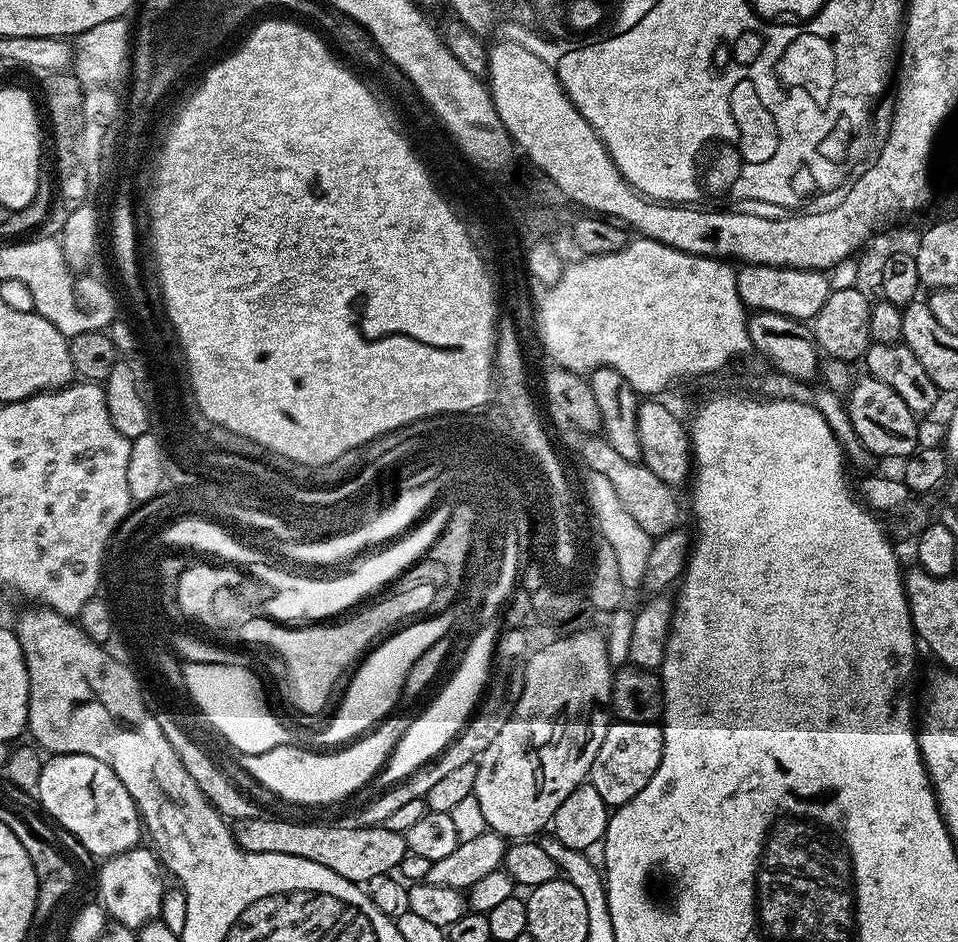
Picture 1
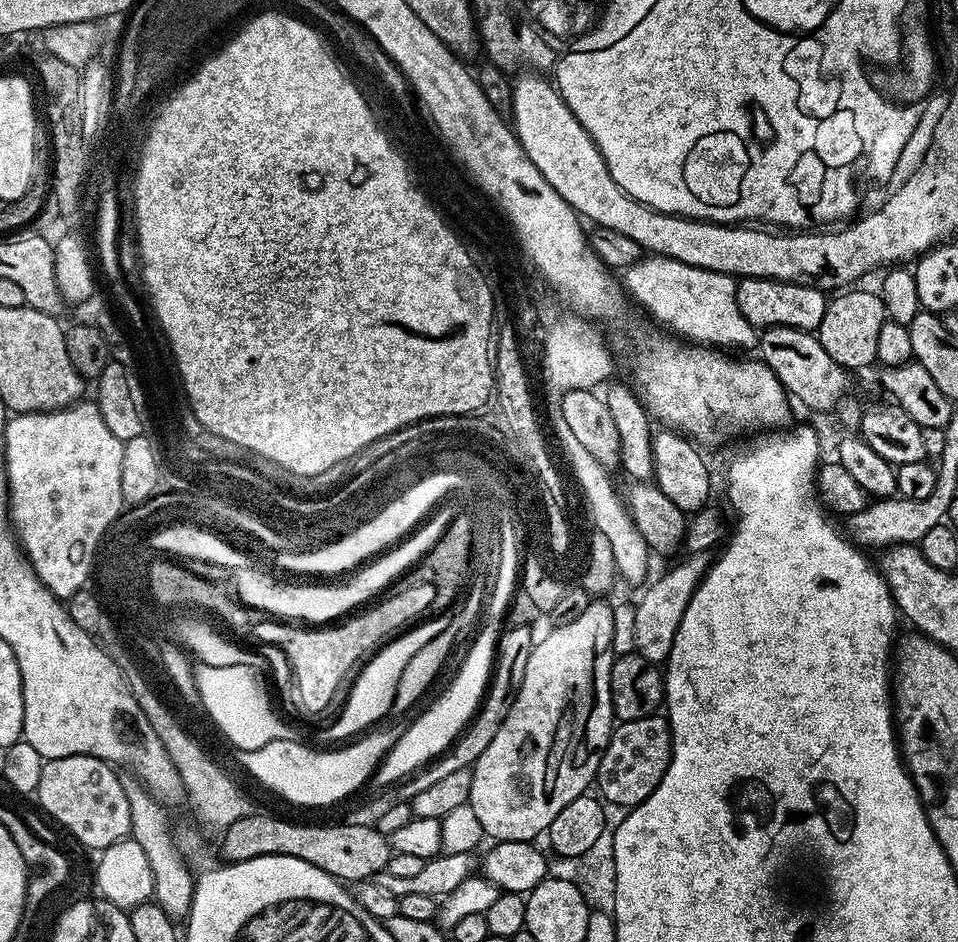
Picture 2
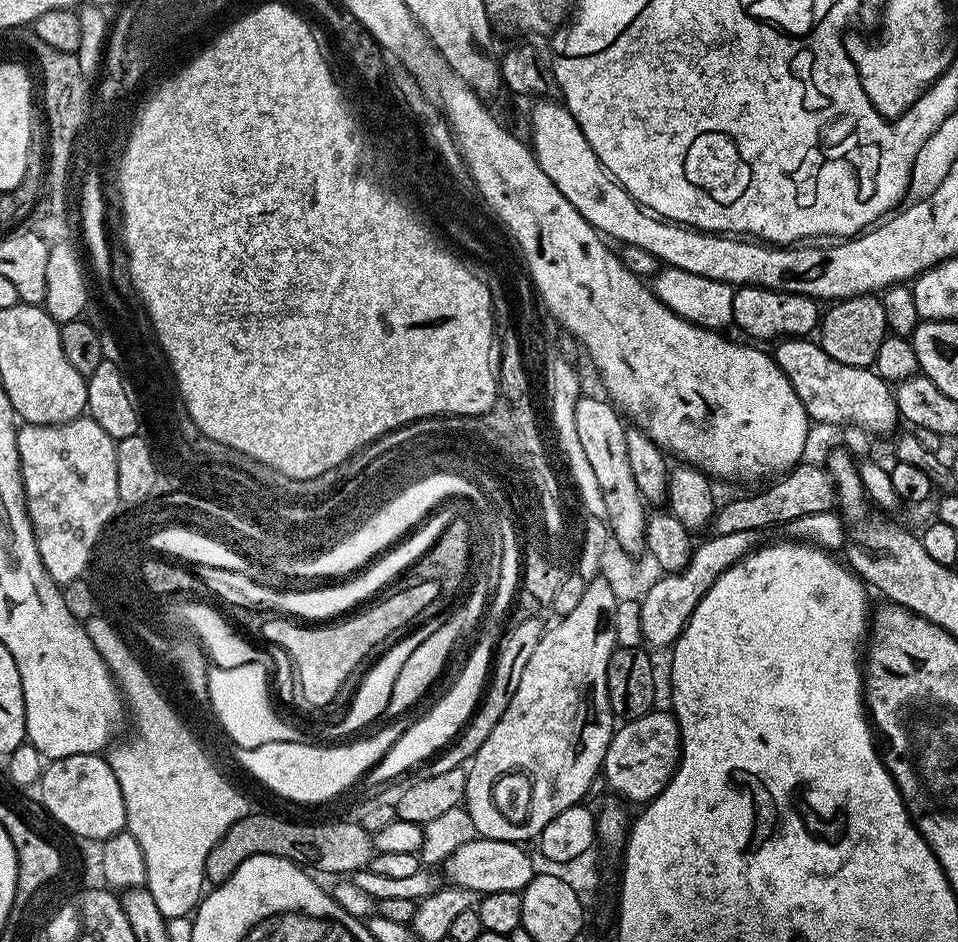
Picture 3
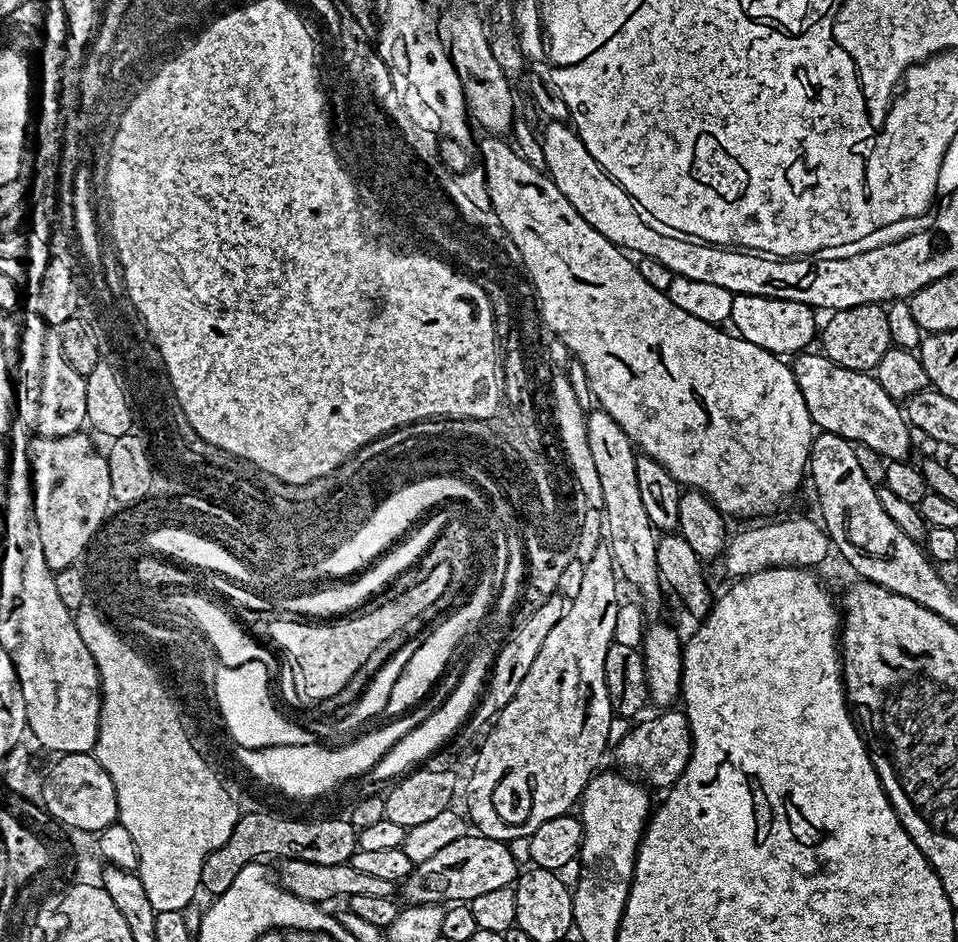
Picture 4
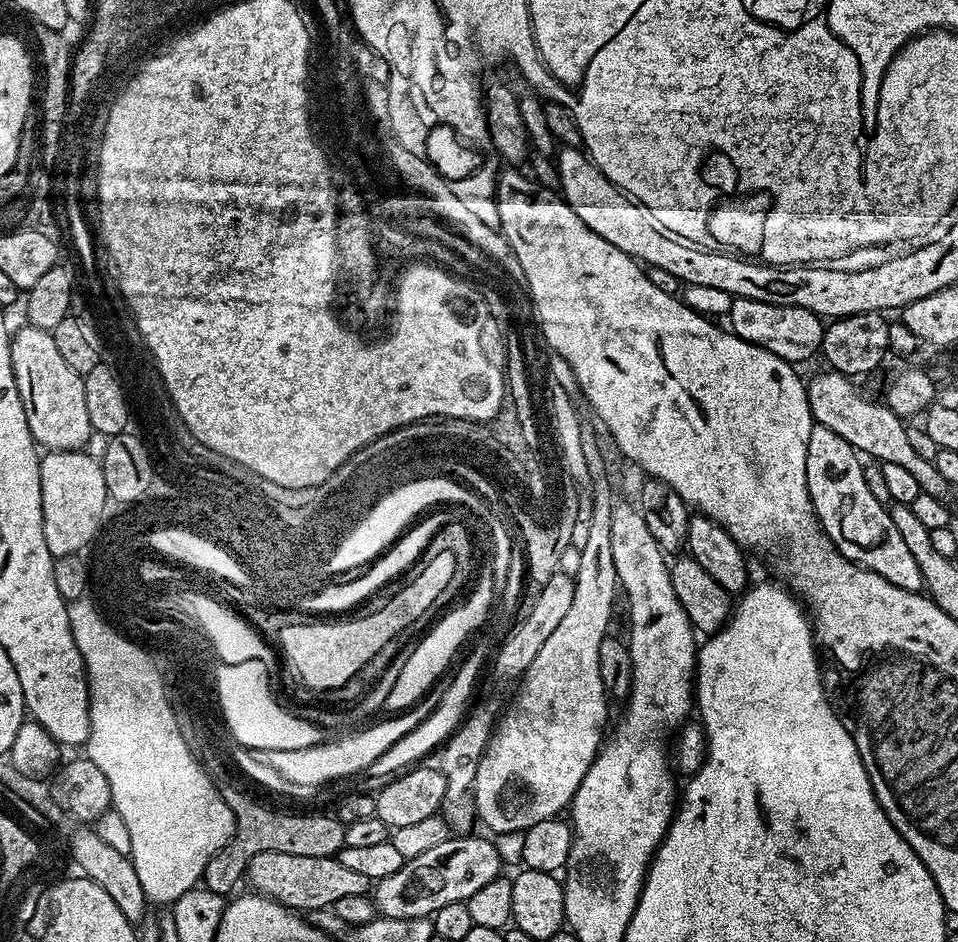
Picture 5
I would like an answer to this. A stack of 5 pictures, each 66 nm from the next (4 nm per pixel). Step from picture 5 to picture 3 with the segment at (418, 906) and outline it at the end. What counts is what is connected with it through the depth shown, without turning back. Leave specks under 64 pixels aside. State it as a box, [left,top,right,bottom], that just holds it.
[442,838,536,894]

